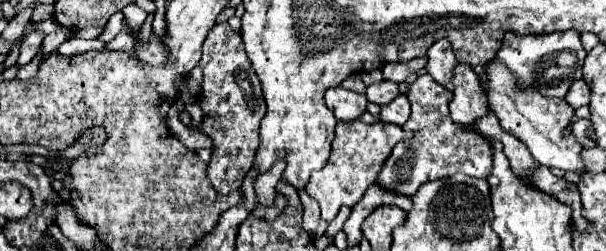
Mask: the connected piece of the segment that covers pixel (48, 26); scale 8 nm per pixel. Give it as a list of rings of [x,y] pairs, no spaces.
[[[43,20],[43,22],[29,22],[27,26],[25,26],[25,32],[23,32],[23,36],[19,38],[19,40],[25,40],[25,36],[29,34],[29,32],[33,32],[33,30],[41,30],[43,34],[49,34],[49,32],[55,32],[59,28],[59,24],[55,22],[55,20]]]

